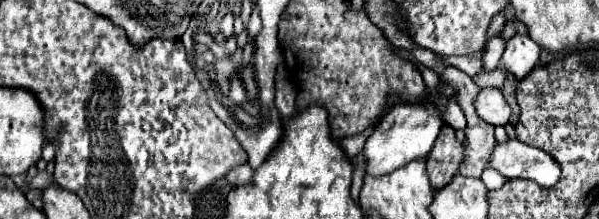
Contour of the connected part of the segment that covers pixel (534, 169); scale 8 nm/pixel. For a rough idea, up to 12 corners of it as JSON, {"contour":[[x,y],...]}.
{"contour":[[518,139],[496,143],[490,169],[542,187],[560,177],[558,163]]}

